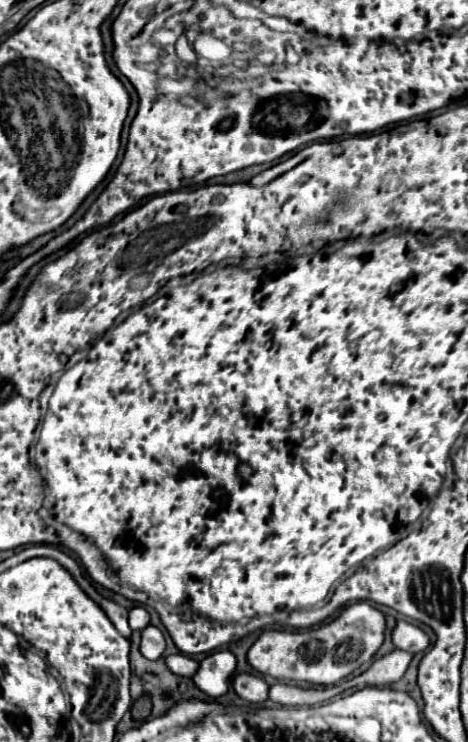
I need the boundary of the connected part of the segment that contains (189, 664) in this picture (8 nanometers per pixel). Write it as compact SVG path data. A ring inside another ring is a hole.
M169 655L167 659L167 667L173 671L173 673L177 673L177 675L185 675L185 677L191 677L193 673L197 673L197 669L199 669L199 663L195 661L195 659L191 659L191 657L187 657L187 655Z

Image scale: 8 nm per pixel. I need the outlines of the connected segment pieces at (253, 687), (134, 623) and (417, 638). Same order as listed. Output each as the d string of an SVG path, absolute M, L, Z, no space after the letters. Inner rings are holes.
M239 673L233 677L233 689L249 703L263 703L269 697L269 685L263 677L251 673Z
M133 607L129 611L129 625L135 631L143 631L149 625L149 613L143 607Z
M397 621L393 629L393 643L397 649L419 653L429 647L429 637L417 625L407 623L407 621Z

